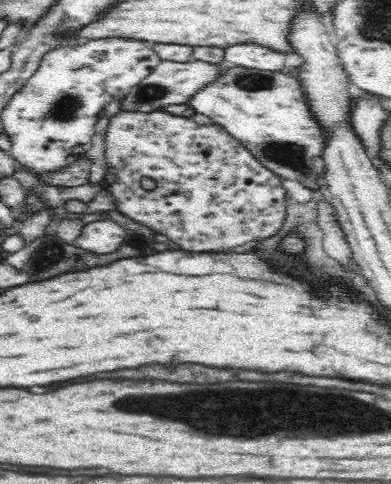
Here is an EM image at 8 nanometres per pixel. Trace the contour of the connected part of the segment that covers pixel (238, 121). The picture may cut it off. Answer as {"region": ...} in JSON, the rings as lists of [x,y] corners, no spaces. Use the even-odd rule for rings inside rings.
{"region":[[[239,65],[226,66],[211,81],[199,86],[185,103],[195,113],[207,115],[212,123],[234,137],[267,169],[285,179],[319,189],[322,134],[302,99],[300,85],[280,71],[258,70]]]}

